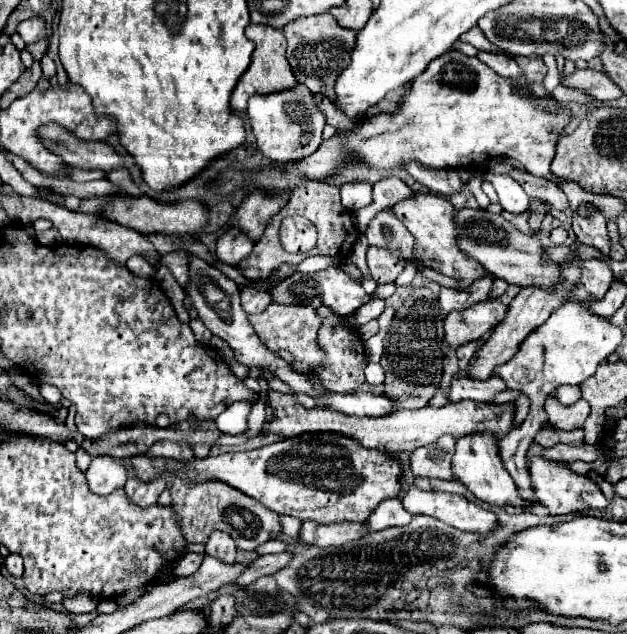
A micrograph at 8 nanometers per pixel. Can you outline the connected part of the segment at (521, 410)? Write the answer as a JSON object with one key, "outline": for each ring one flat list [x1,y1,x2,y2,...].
{"outline":[[520,394,520,398,514,402,514,428,518,428,526,417,530,410,530,401,524,394]]}

